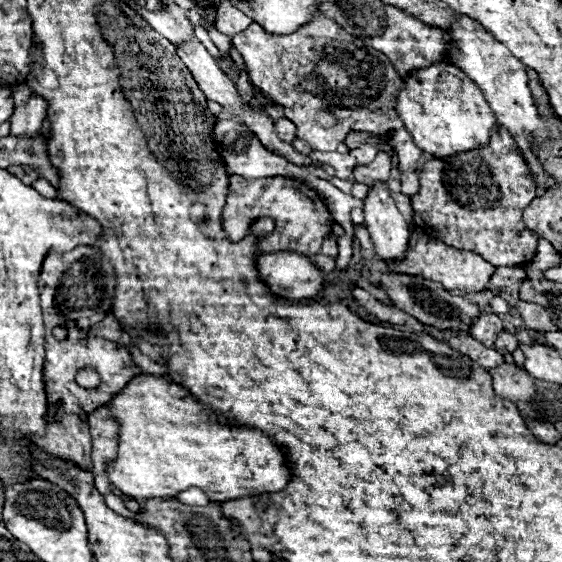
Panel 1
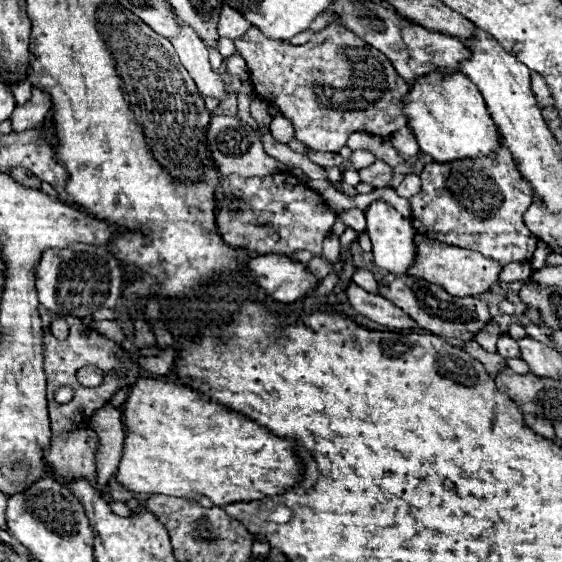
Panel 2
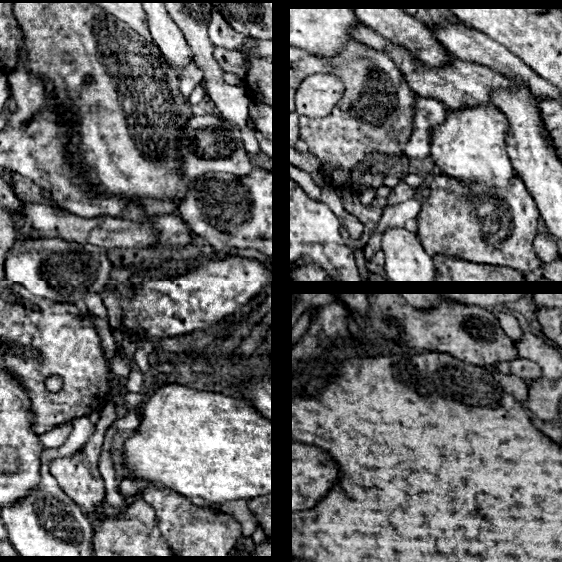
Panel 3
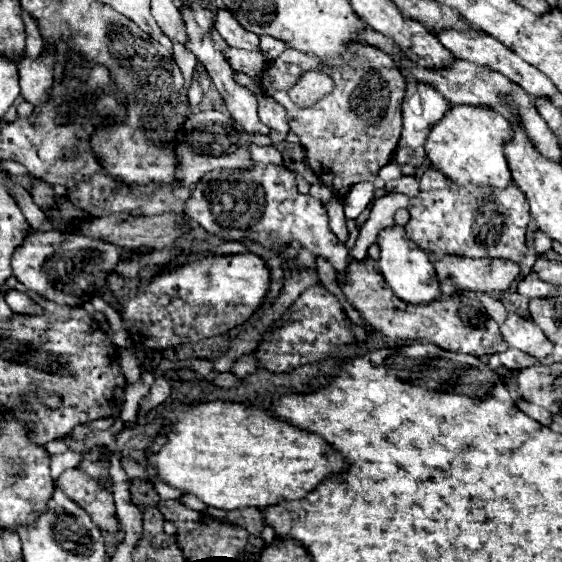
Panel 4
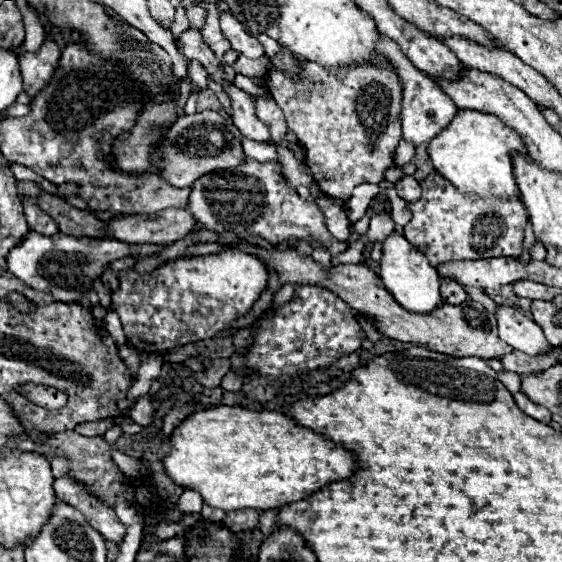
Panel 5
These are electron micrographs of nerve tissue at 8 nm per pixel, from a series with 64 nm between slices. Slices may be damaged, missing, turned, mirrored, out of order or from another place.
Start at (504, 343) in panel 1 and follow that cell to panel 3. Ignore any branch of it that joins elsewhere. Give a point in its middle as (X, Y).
(526, 370)

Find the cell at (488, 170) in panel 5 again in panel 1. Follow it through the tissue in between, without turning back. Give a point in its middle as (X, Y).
(446, 114)

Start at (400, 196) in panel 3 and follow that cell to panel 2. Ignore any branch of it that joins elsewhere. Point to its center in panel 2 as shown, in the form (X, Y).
(380, 175)

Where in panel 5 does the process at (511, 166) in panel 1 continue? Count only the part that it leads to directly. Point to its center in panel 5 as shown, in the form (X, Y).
(446, 226)

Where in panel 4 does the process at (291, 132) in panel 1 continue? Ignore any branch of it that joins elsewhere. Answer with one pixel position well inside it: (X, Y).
(274, 116)

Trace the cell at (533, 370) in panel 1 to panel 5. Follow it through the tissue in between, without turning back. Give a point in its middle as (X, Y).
(522, 334)

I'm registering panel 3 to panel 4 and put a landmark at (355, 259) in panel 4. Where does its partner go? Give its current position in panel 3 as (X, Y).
(363, 267)

